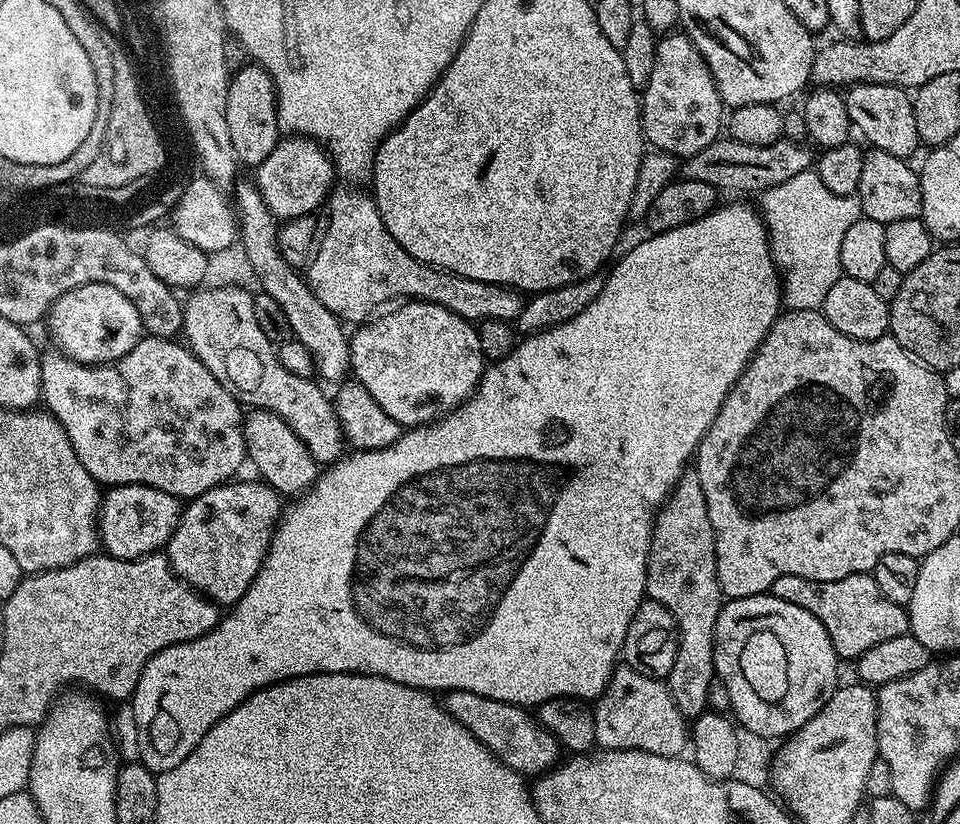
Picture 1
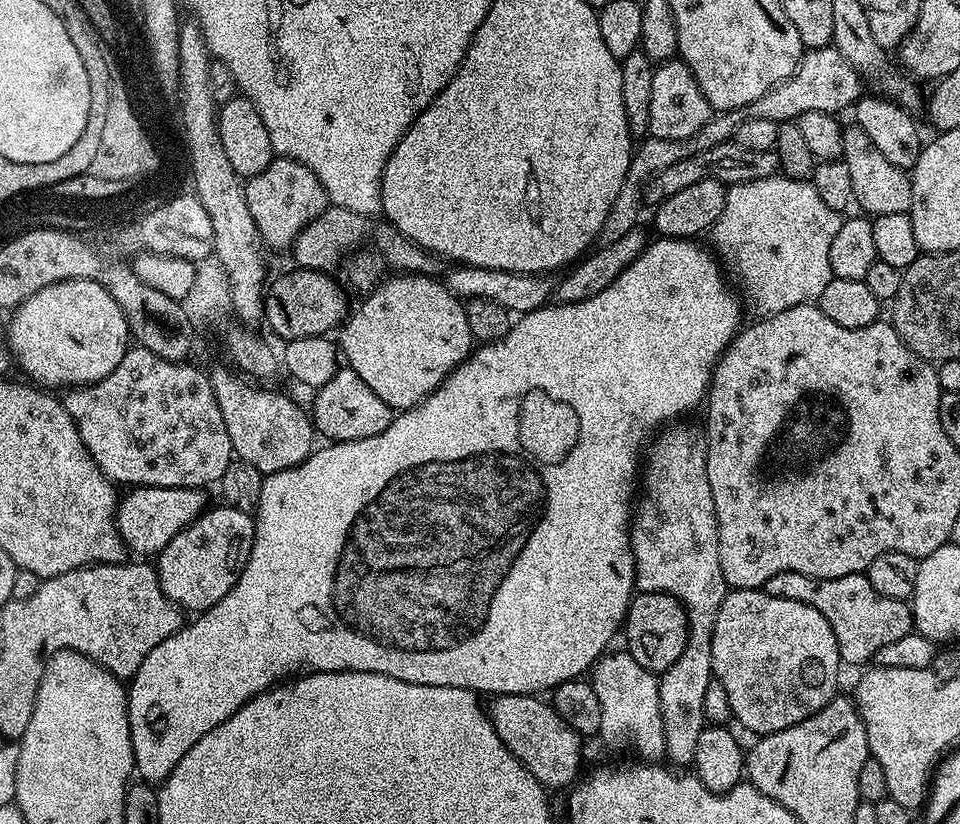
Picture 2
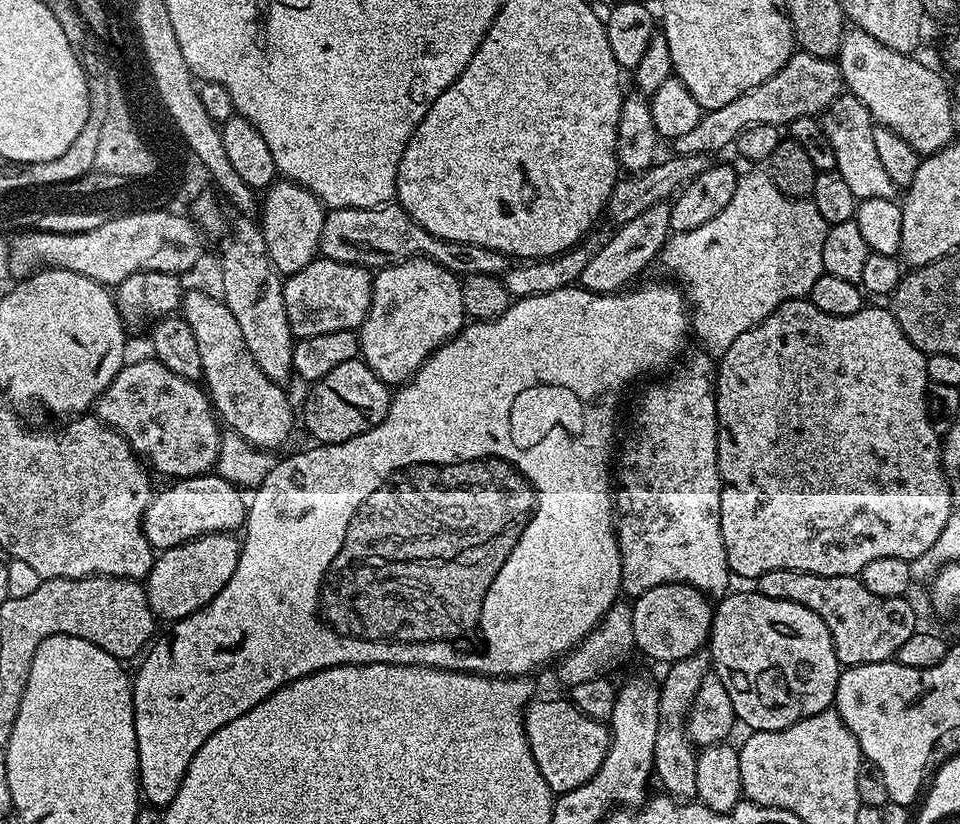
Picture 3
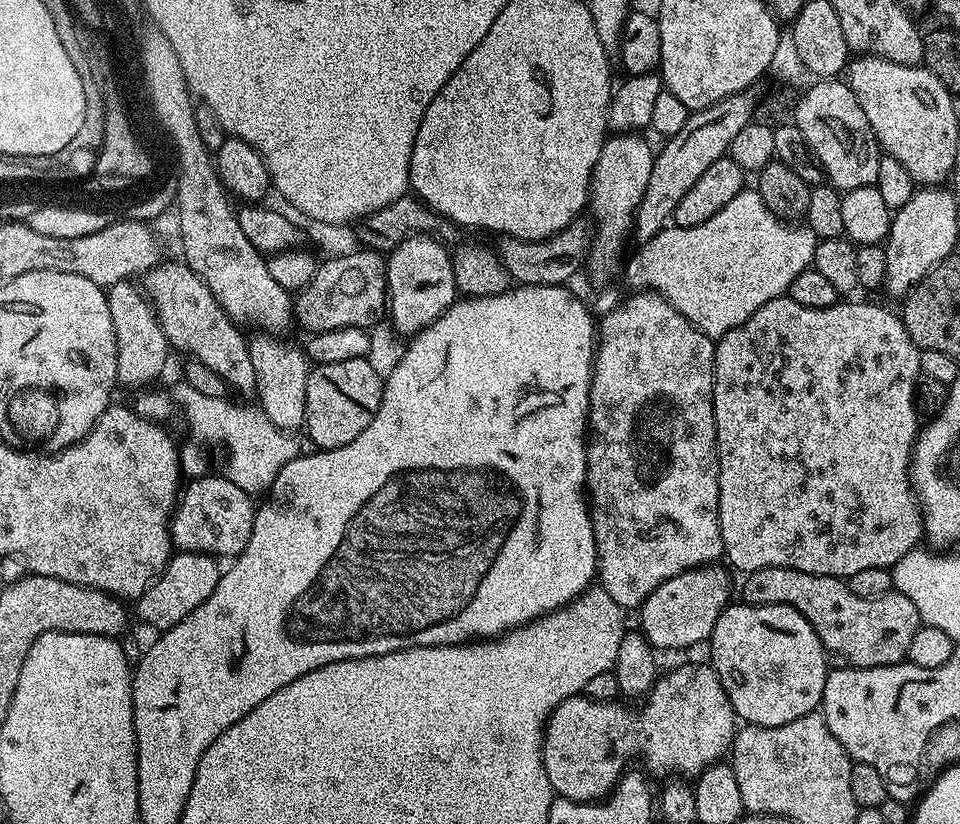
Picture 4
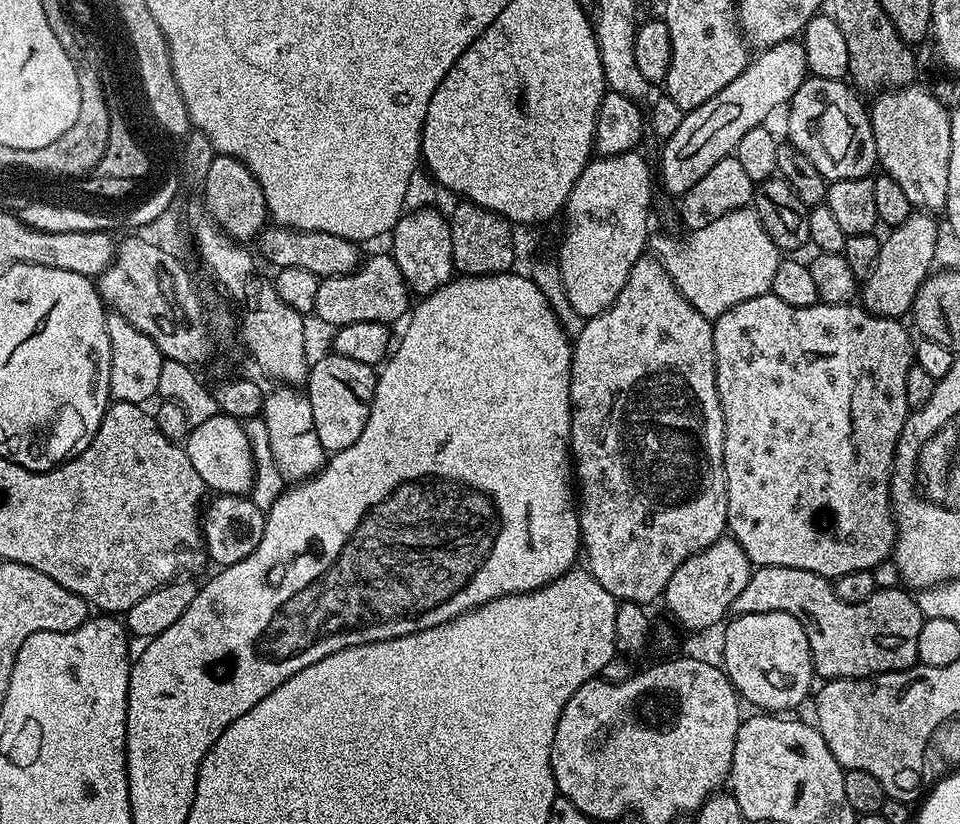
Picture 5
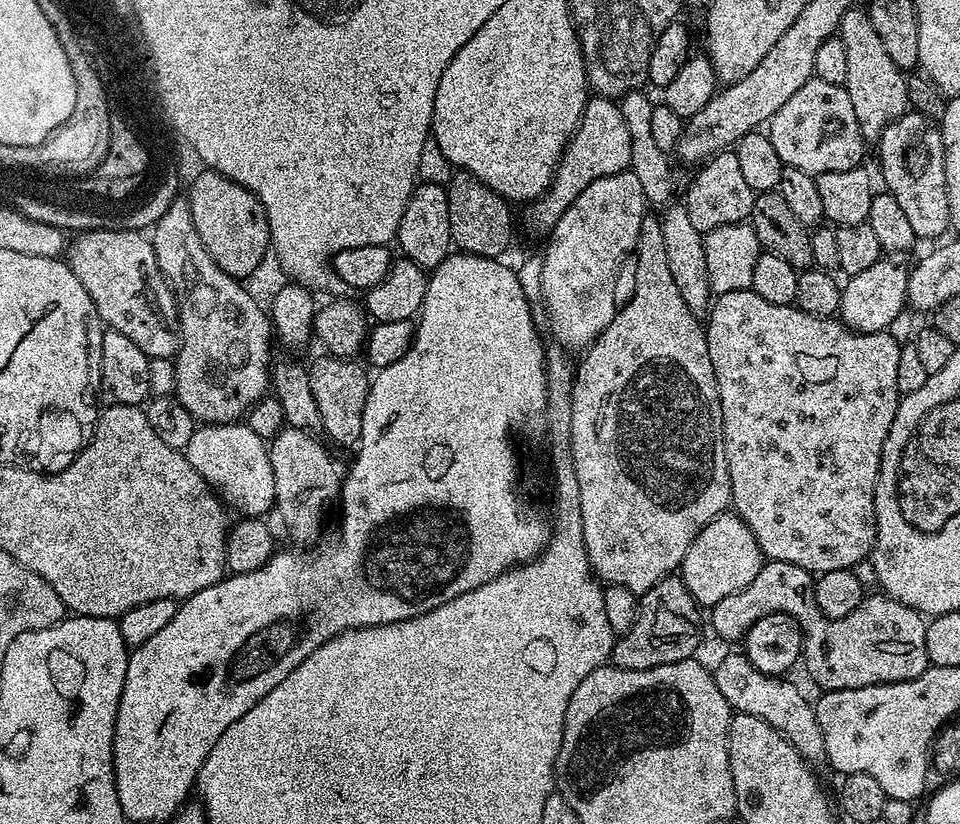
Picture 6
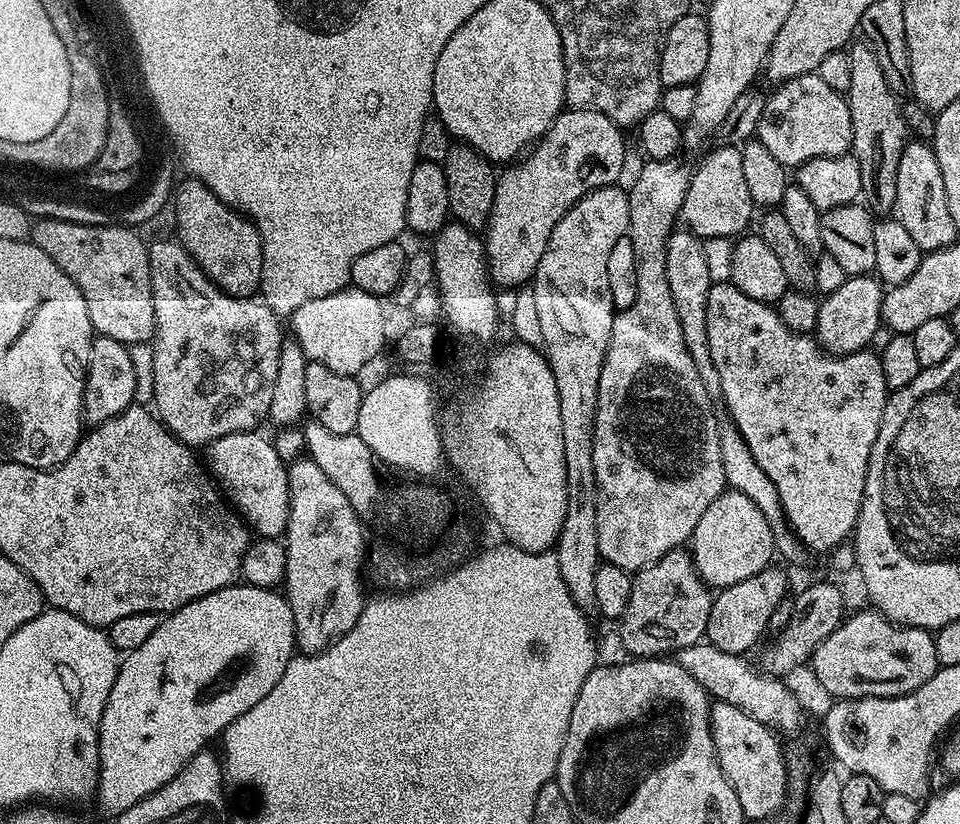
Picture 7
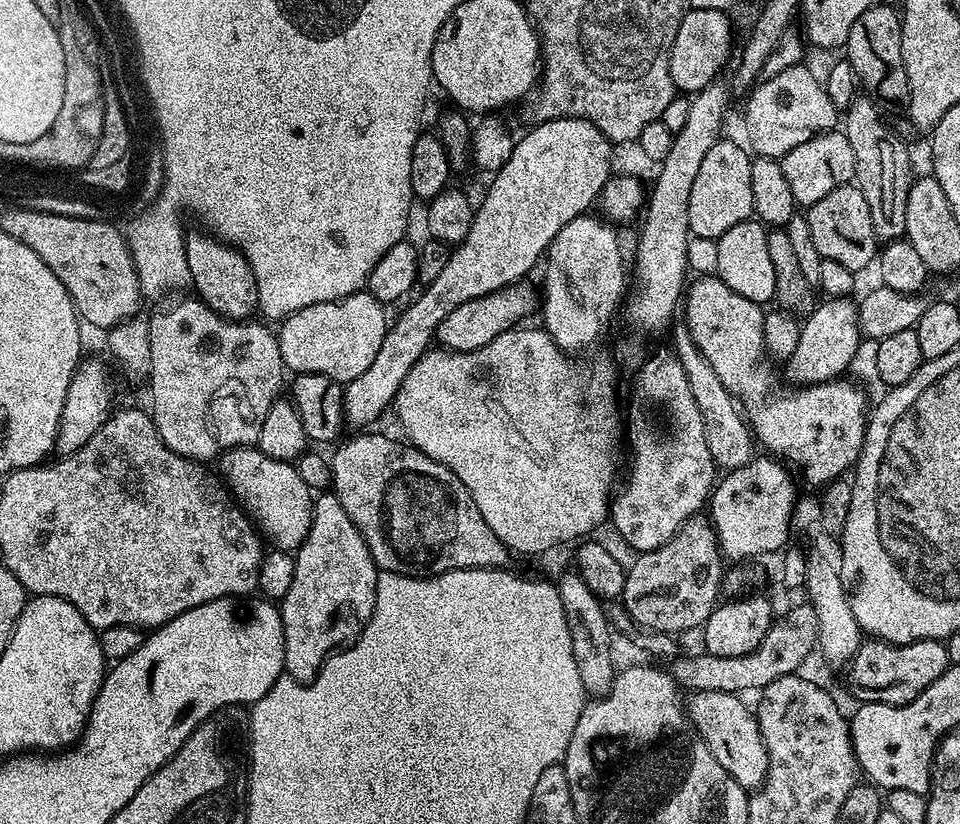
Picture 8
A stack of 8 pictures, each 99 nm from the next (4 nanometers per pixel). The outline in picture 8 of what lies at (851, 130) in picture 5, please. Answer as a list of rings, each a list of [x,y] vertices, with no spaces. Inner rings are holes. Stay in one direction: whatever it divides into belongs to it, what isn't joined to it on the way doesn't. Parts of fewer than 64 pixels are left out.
[[[808,66],[782,70],[782,74],[774,74],[774,78],[760,80],[746,99],[746,144],[756,156],[782,158],[794,150],[794,146],[802,146],[802,142],[810,142],[810,138],[818,134],[833,131],[838,124],[838,110],[834,102],[830,102],[830,94],[826,94],[821,77],[815,76]]]

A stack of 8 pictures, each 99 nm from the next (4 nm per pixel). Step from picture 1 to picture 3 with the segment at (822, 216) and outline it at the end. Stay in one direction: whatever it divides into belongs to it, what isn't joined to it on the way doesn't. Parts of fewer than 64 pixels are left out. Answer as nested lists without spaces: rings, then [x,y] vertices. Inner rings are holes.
[[[764,171],[743,173],[738,186],[734,186],[734,198],[730,198],[728,205],[715,218],[710,218],[710,222],[698,226],[698,230],[669,235],[658,260],[664,263],[665,270],[673,276],[669,277],[682,289],[691,312],[691,331],[705,344],[701,345],[709,356],[724,356],[734,338],[758,326],[758,322],[774,314],[774,310],[787,300],[807,297],[814,282],[825,273],[822,247],[829,227],[811,199],[796,200],[782,194],[782,190],[774,186],[771,175]]]

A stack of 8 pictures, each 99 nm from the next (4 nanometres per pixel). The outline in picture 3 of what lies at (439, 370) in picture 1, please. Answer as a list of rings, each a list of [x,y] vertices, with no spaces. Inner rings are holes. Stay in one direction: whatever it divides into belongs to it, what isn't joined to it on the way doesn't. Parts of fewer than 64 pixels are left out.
[[[423,258],[387,265],[373,275],[370,310],[359,326],[358,335],[360,356],[383,384],[399,386],[411,380],[425,361],[464,327],[466,315],[462,304],[461,281],[461,277],[454,275],[450,270]]]

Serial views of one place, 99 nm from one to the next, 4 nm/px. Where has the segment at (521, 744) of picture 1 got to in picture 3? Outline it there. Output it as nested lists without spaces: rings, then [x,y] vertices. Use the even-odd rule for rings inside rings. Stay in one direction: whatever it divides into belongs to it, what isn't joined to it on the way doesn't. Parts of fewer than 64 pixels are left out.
[[[568,698],[533,699],[524,710],[524,733],[530,742],[534,762],[538,762],[538,770],[542,770],[542,778],[546,778],[556,794],[585,784],[602,766],[608,753],[609,725],[585,716]]]

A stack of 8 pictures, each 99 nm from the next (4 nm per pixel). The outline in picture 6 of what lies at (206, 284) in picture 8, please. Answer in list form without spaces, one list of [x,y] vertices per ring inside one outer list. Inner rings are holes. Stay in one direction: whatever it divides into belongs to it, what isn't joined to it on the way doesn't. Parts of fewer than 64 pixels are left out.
[[[200,170],[193,178],[186,199],[194,217],[194,230],[198,230],[198,238],[202,238],[202,246],[206,246],[210,258],[226,274],[247,281],[247,276],[259,270],[264,255],[269,255],[272,243],[266,210],[260,199],[246,190],[246,186],[211,170]]]

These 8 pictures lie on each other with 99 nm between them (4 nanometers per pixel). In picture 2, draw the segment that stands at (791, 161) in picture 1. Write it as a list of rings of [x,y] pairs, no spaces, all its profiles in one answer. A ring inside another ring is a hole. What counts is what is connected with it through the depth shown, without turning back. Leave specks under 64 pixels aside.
[[[735,142],[710,146],[710,150],[702,150],[698,154],[690,154],[690,158],[682,158],[682,162],[674,162],[674,166],[662,170],[656,179],[648,186],[647,199],[659,202],[670,198],[670,194],[678,194],[686,190],[686,186],[694,186],[694,182],[703,180],[718,180],[725,186],[754,182],[758,178],[777,175],[780,158],[775,151],[746,150],[746,146]]]

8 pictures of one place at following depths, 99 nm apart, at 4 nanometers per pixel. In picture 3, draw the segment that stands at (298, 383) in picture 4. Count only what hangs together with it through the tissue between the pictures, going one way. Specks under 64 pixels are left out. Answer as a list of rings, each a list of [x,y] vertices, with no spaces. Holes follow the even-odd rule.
[[[237,215],[220,248],[220,284],[224,287],[224,305],[234,314],[246,338],[246,347],[254,354],[254,362],[262,366],[262,374],[277,382],[293,375],[292,345],[294,337],[286,318],[284,280],[266,254],[266,242],[255,219]]]

